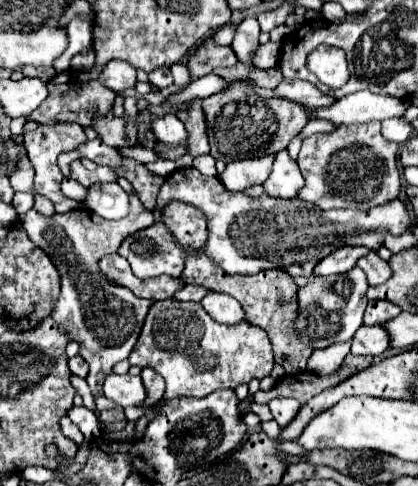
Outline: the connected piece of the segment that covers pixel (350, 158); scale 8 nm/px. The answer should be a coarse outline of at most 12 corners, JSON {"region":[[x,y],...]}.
{"region":[[380,122],[302,142],[300,198],[370,210],[402,190]]}

